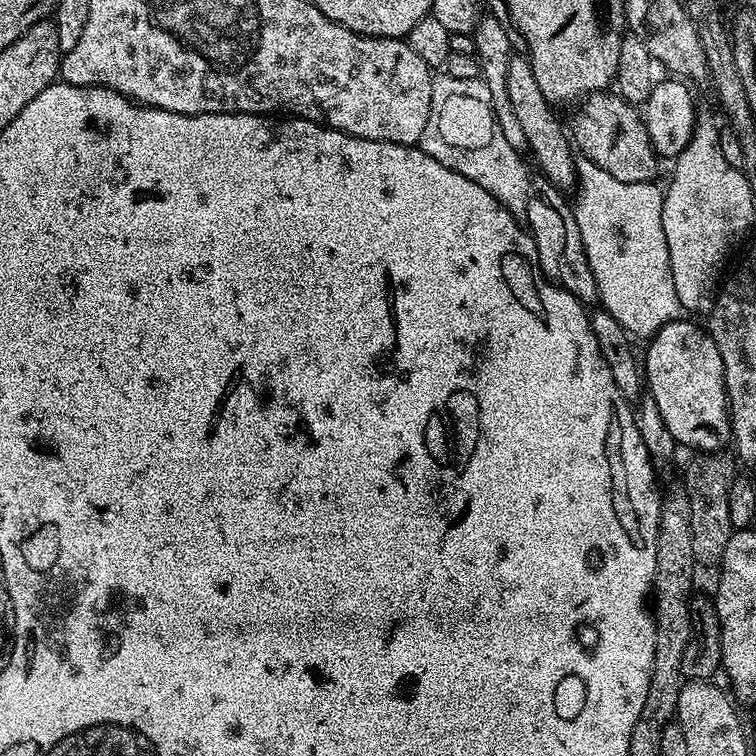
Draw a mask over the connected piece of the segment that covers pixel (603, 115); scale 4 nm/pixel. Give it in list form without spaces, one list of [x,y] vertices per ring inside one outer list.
[[[608,90],[583,97],[581,104],[584,105],[573,118],[572,128],[570,126],[570,136],[579,155],[594,162],[594,166],[606,170],[606,174],[618,178],[618,182],[647,184],[655,181],[658,153],[650,142],[643,115],[619,94]]]

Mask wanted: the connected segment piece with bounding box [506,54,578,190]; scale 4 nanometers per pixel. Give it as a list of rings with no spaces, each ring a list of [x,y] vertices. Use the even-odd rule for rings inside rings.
[[[514,54],[508,59],[506,89],[510,96],[511,108],[513,108],[515,117],[518,118],[519,125],[522,126],[523,133],[526,134],[528,139],[530,156],[536,159],[536,164],[544,171],[545,178],[556,188],[575,189],[578,184],[576,179],[578,160],[574,155],[569,133],[565,130],[565,127],[563,130],[560,126],[555,114],[557,111],[553,108],[553,105],[549,104],[546,96],[542,94],[542,89],[539,88],[538,82],[534,78],[534,70],[527,55]]]

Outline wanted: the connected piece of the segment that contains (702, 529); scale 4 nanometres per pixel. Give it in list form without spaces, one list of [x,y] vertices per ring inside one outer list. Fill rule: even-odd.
[[[700,454],[688,464],[682,483],[690,502],[690,539],[694,545],[697,565],[719,565],[726,542],[730,542],[734,531],[730,522],[730,486],[738,472],[732,465],[733,457],[728,454]]]

